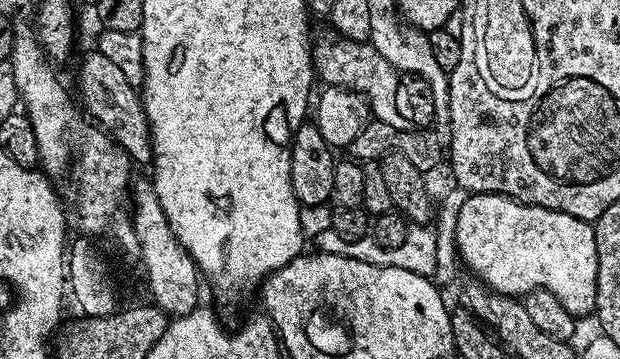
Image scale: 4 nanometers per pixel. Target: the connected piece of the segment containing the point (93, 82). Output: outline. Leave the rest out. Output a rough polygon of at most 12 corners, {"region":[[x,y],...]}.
{"region":[[106,54],[76,72],[83,111],[129,160],[151,165],[152,131],[137,85]]}

